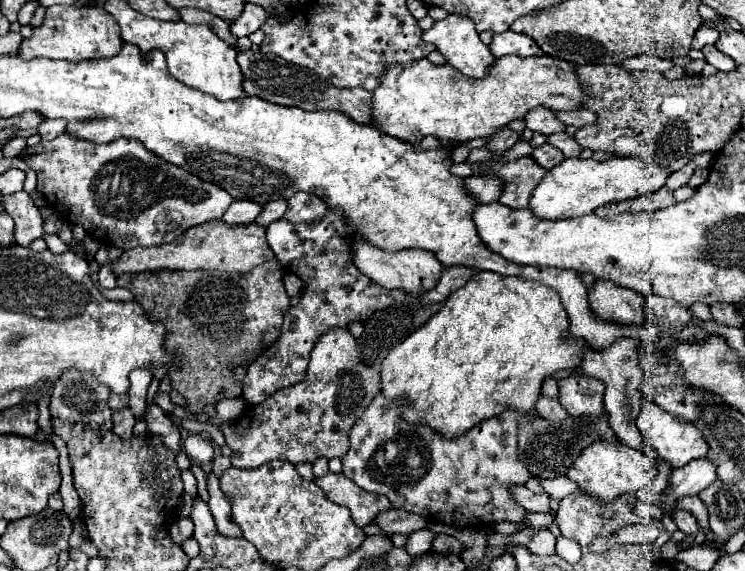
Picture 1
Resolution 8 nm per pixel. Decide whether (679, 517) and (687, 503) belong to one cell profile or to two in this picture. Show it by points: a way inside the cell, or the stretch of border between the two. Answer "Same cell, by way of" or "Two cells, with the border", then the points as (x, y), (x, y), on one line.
Two cells, with the border (677, 509), (684, 509), (688, 512), (691, 512), (695, 516), (695, 519), (698, 521), (698, 524), (700, 525), (701, 529)

